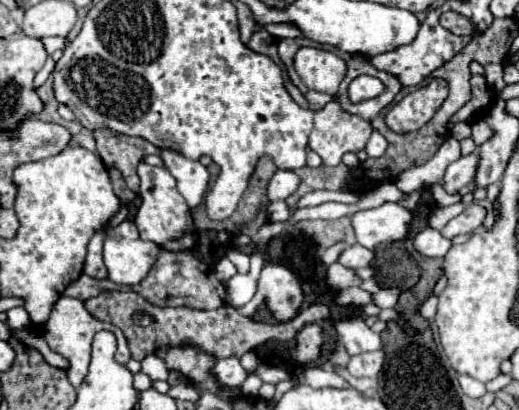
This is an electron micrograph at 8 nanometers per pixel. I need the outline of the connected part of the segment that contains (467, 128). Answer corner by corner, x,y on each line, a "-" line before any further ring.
457,122
457,124
451,128
451,136
453,136
455,140
469,138
469,136
471,136
471,124
469,124
469,122

